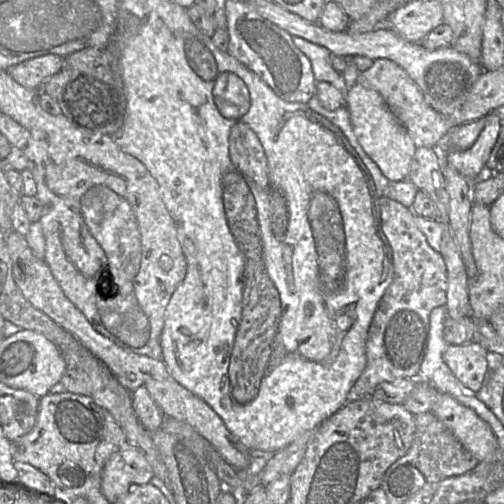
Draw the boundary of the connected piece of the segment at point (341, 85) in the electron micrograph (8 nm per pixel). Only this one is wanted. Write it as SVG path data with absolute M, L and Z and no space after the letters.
M293 36L292 41L294 45L309 59L315 81L317 83L325 81L337 88L342 93L345 104L345 97L347 95L348 88L345 85L343 76L340 73L336 72L331 65L330 51L323 46L314 44L297 36Z

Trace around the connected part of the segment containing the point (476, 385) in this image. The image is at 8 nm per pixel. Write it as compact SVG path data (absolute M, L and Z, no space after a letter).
M472 340L461 345L449 344L443 353L443 359L466 388L478 392L489 374L487 354L485 348Z

